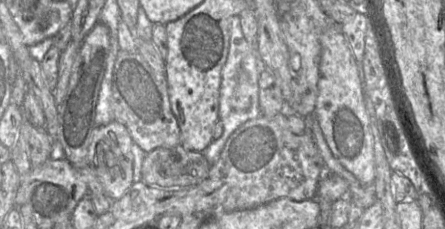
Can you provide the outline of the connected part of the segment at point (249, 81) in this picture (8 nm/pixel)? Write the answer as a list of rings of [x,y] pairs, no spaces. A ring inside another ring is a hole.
[[[240,17],[231,19],[230,47],[226,63],[221,72],[219,119],[223,126],[222,135],[201,152],[210,165],[219,158],[227,139],[240,126],[261,116],[259,105],[259,78],[265,69],[258,48],[244,37]]]

